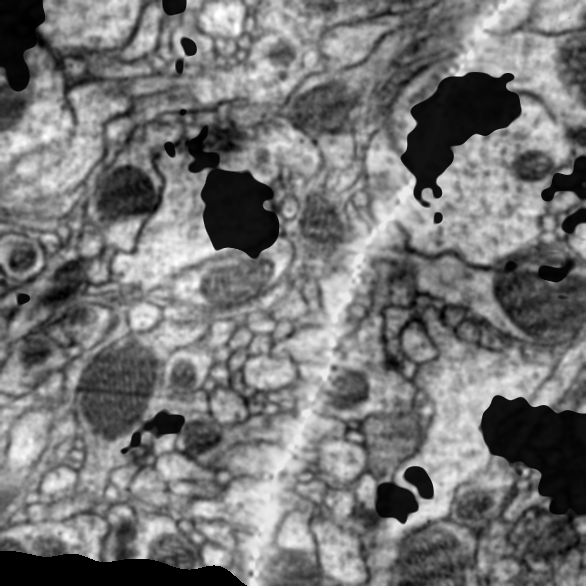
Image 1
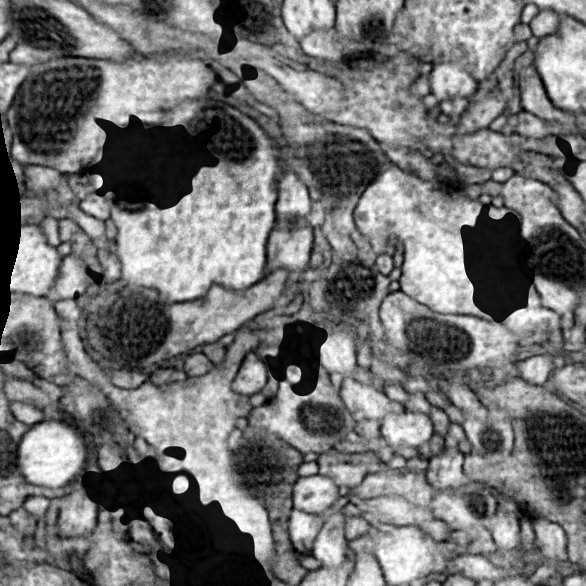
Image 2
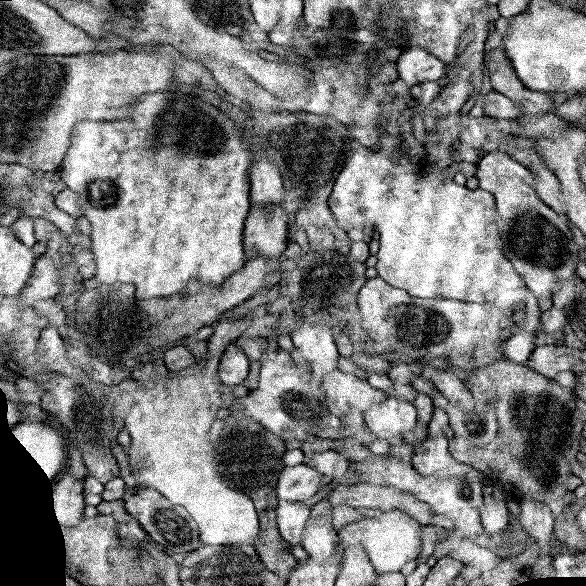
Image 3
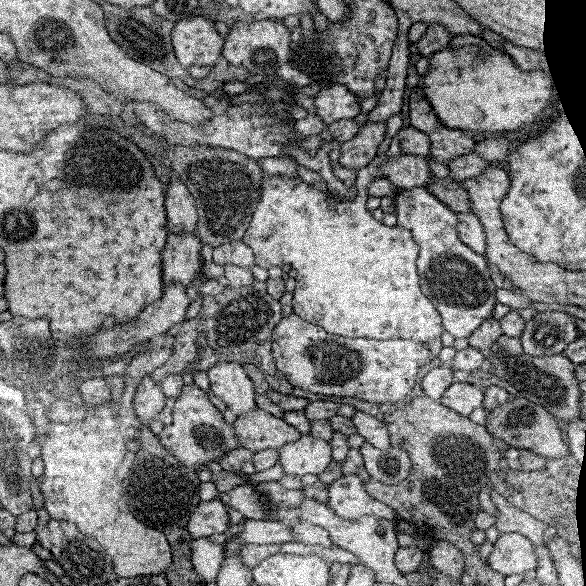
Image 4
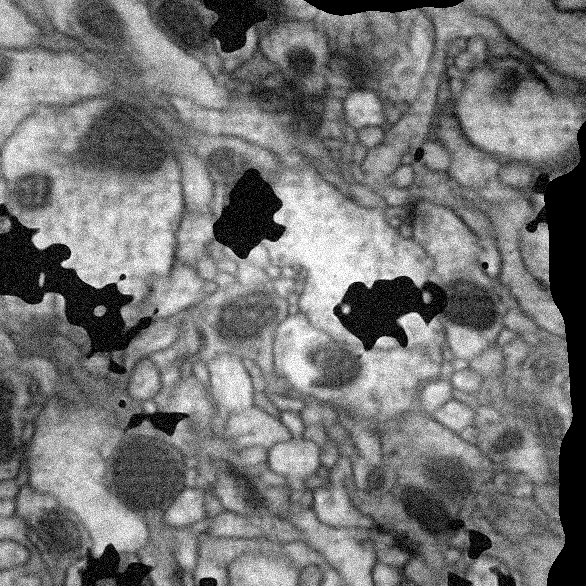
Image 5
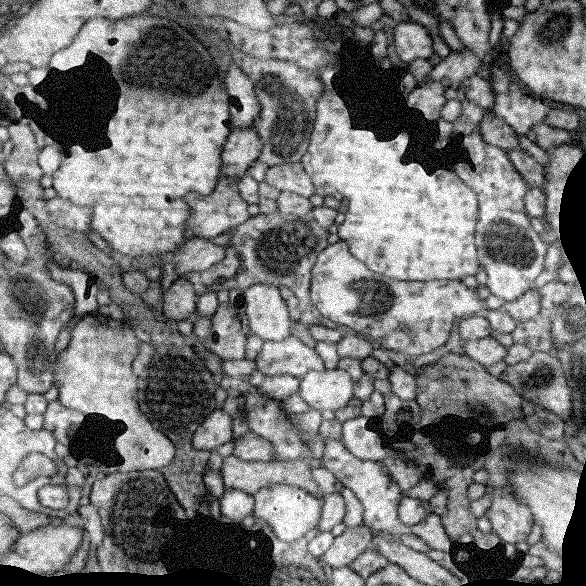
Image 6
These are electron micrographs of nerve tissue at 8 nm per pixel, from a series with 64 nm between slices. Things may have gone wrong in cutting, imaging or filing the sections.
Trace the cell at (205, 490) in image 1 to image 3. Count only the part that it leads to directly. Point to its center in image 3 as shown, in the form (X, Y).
(432, 538)

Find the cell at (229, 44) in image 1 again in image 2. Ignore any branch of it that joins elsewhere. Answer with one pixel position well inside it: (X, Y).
(455, 107)

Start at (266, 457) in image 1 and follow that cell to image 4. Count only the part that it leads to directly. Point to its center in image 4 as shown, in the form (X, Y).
(256, 533)

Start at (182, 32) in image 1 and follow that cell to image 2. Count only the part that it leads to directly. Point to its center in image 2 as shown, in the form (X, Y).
(484, 108)

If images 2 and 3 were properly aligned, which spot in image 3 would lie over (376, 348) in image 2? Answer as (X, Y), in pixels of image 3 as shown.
(356, 334)

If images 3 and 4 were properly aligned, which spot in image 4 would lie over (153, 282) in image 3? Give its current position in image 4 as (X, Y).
(69, 314)

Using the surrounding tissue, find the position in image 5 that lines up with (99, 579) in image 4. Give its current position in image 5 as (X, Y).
(75, 553)

